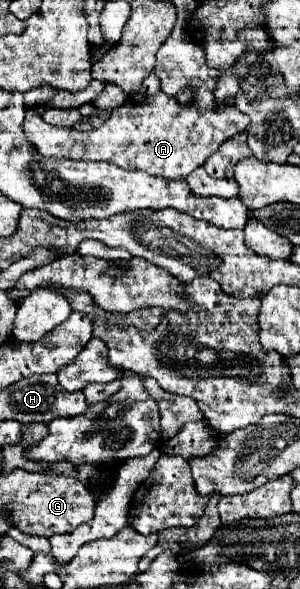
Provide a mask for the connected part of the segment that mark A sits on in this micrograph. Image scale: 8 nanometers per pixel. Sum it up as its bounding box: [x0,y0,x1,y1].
[24,92,250,180]

